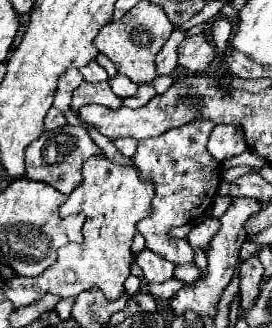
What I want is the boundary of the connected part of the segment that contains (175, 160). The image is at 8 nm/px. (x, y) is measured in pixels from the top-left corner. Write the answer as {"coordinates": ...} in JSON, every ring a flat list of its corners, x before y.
{"coordinates":[[194,120,190,124,172,128,160,136,138,142,138,150,132,156,140,178,154,184,152,210,136,224,136,230,146,238,148,250,162,254,174,264,192,264,194,250,186,239,174,240,168,236,168,232,206,214,218,192,222,164,206,150,206,142,214,126,216,124,212,120]]}

